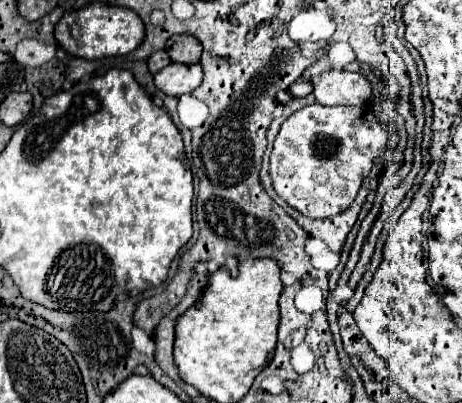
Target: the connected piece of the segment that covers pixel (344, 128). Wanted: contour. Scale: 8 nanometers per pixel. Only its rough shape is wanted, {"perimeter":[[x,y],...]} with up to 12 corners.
{"perimeter":[[369,108],[281,124],[273,190],[307,218],[353,204],[397,146]]}

